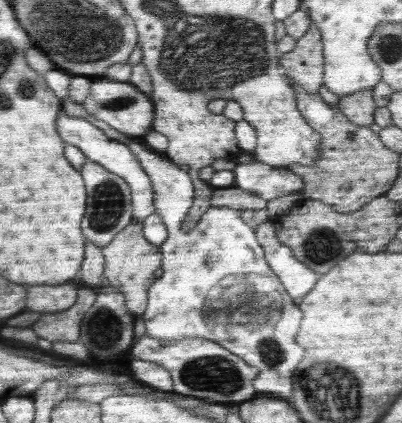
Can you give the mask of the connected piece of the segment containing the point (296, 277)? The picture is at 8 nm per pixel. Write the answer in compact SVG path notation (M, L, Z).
M273 220L262 222L254 228L254 231L256 239L264 250L265 260L278 276L286 293L292 299L303 298L321 276L307 268L305 263L299 262L293 256L292 250L281 244Z

